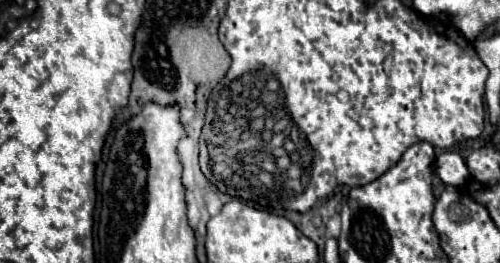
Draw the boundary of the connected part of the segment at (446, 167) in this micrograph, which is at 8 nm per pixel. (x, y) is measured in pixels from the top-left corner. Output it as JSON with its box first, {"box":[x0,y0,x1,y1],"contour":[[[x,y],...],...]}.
{"box":[434,153,470,185],"contour":[[[442,153],[436,157],[434,173],[442,179],[444,185],[462,185],[470,173],[464,159],[458,153]]]}

